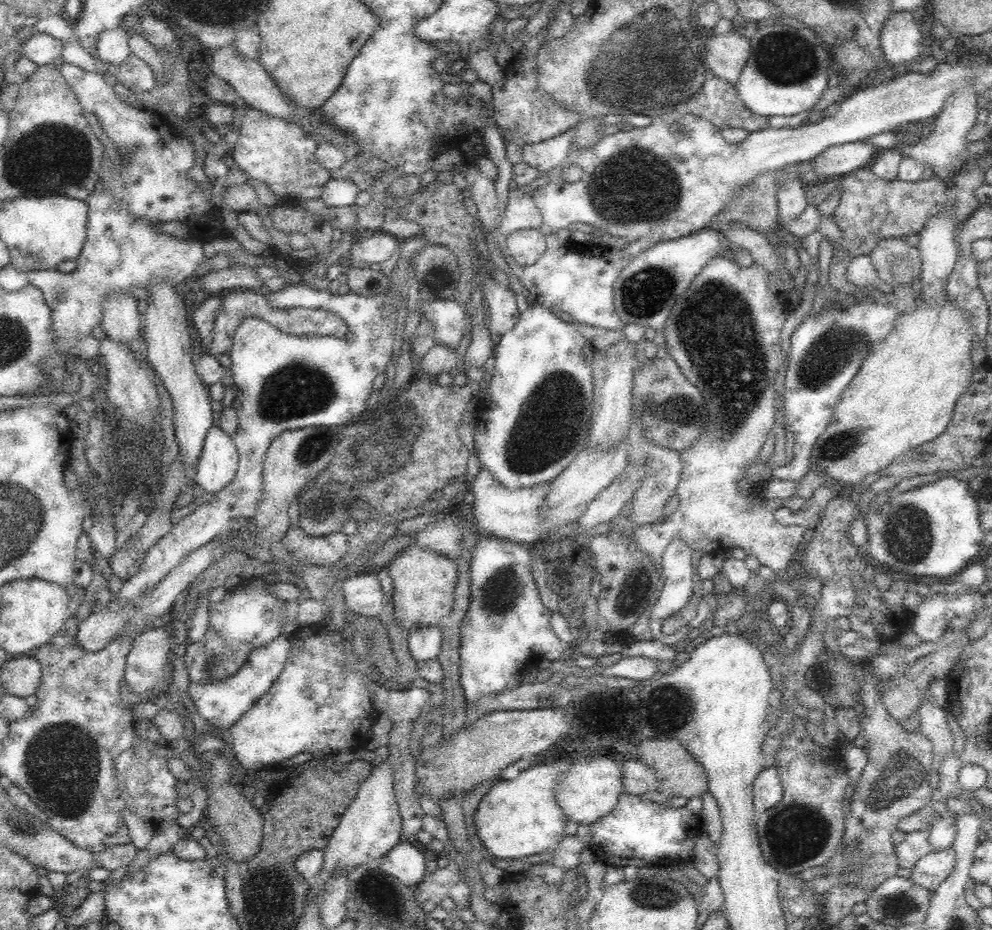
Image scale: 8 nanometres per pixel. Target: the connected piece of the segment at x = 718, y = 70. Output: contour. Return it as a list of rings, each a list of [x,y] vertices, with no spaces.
[[[738,23],[728,32],[714,33],[704,40],[703,61],[706,69],[735,86],[751,51],[748,39],[739,33]]]

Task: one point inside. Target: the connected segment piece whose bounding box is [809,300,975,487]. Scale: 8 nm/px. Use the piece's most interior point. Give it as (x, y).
(905, 394)

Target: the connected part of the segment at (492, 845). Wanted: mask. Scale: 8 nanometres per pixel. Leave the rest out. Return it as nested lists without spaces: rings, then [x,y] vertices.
[[[540,764],[528,768],[515,780],[499,780],[478,804],[474,824],[484,848],[502,860],[516,860],[534,854],[545,854],[559,846],[569,821],[556,805],[554,786],[560,772],[552,766]]]

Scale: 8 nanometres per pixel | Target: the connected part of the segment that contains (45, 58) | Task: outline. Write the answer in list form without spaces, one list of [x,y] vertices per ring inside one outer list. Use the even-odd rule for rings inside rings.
[[[35,32],[21,46],[22,56],[29,58],[34,66],[58,61],[62,52],[62,41],[43,32]]]

